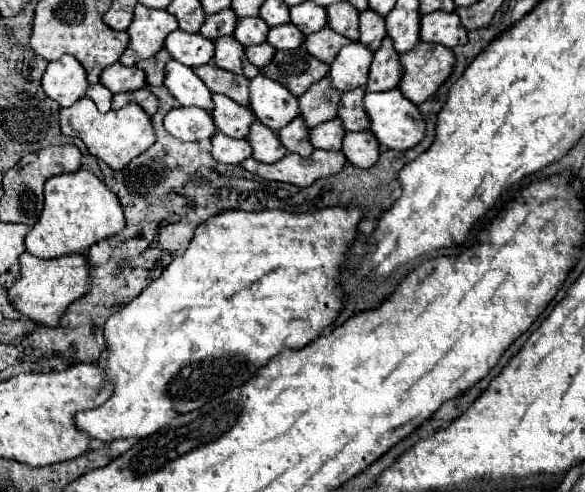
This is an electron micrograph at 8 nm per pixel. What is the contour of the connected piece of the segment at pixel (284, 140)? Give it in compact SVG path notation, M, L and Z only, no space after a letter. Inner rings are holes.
M296 117L286 127L282 127L276 135L288 153L298 153L302 157L308 157L314 151L314 147L308 141L308 127L300 117Z

